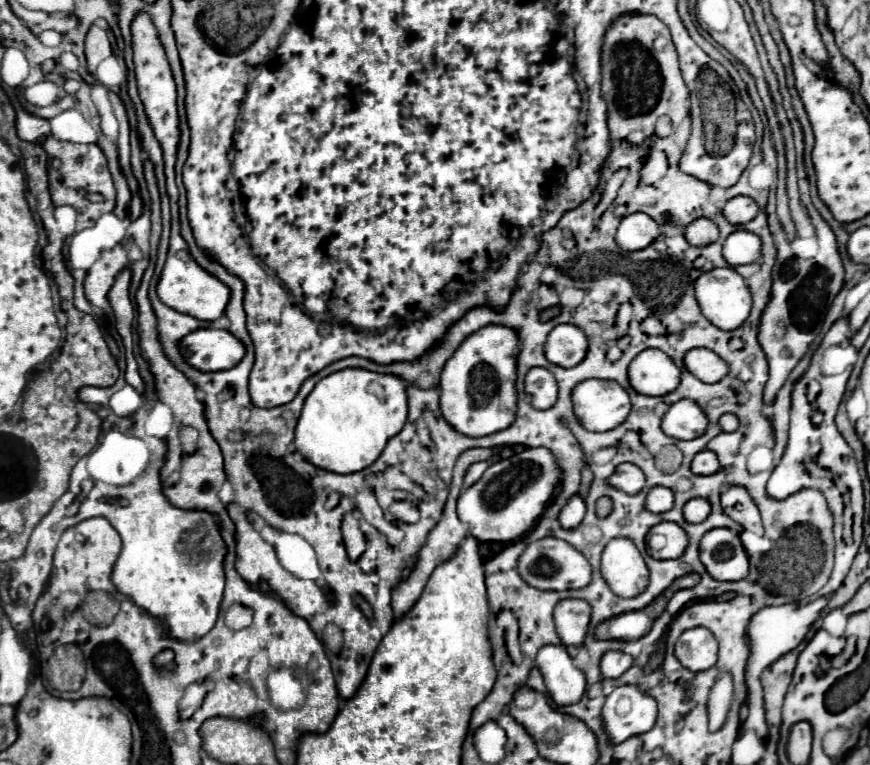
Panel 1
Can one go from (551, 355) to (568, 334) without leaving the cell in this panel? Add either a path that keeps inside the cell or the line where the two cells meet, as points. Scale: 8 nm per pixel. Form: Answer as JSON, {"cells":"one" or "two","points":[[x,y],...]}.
{"cells":"one","points":[[552,339]]}

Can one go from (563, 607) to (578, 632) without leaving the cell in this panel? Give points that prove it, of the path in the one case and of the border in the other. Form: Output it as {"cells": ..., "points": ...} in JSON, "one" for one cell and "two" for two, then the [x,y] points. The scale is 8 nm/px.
{"cells":"one","points":[[571,629]]}

